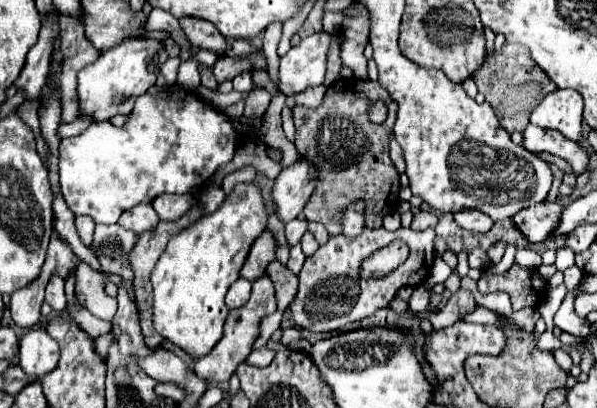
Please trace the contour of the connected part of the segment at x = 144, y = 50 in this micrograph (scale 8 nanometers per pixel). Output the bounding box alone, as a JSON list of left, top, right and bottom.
[77,38,163,122]

